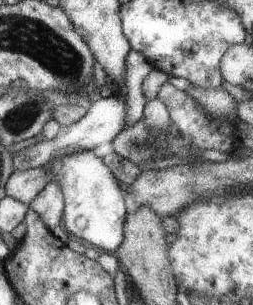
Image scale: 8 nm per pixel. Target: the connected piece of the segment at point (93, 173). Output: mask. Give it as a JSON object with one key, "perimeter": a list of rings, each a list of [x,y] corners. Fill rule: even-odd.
{"perimeter":[[[77,150],[53,160],[51,164],[45,164],[43,169],[45,169],[44,172],[49,181],[54,180],[62,193],[64,206],[61,227],[75,235],[77,239],[87,241],[91,247],[99,247],[103,253],[113,253],[119,248],[124,235],[127,203],[125,203],[125,193],[121,191],[119,182],[107,165],[103,163],[102,158],[97,157],[93,150]]]}

